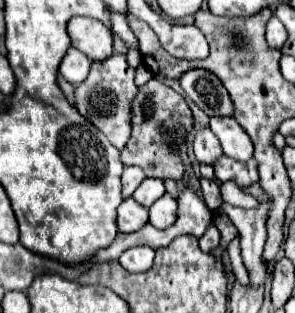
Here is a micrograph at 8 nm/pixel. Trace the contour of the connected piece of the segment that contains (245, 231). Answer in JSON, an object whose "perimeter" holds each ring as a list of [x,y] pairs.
{"perimeter":[[[259,202],[251,210],[235,210],[231,204],[221,204],[221,212],[229,216],[229,220],[239,230],[241,238],[241,256],[249,270],[251,284],[265,284],[269,280],[269,270],[263,260],[263,246],[267,240],[267,216],[271,210],[271,202]]]}

